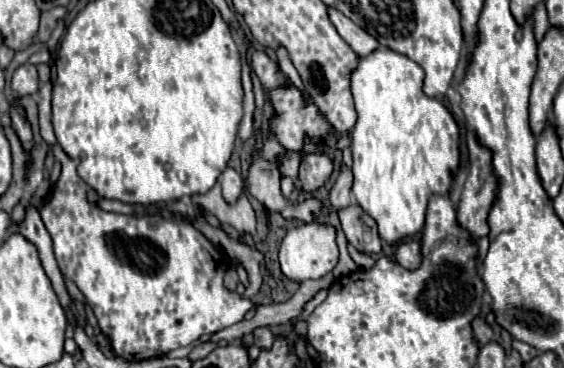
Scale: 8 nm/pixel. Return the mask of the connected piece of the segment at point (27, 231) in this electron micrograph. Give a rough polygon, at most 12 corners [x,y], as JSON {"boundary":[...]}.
{"boundary":[[26,207],[18,231],[38,247],[42,267],[72,325],[70,295],[52,253],[52,239],[38,207]]}

